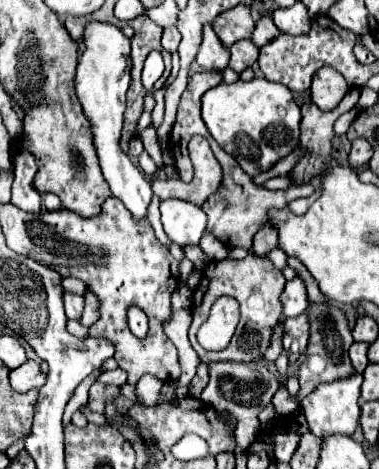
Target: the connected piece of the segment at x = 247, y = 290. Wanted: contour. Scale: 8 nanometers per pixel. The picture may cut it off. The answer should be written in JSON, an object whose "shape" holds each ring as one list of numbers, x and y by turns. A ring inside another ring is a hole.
{"shape":[[247,254,243,260,223,260,223,262,209,262,207,268,203,270,203,278,199,282,199,286,193,292,193,324,189,328,189,340,193,350,199,354,201,362,213,362,213,360,239,360,239,362,253,362,263,358,263,354,267,352,269,344,271,344,271,336,275,332,275,328,281,322,281,302,279,296,283,292,285,286,285,278,281,274,281,270,277,270,267,258,259,258,253,254],[229,294,233,298,237,298,239,306,241,306,241,322,235,330,235,336,231,340,231,344,221,350,221,352,207,352,199,346,195,334,199,330,199,326,205,322,205,318,209,316,209,308,213,304,213,300,217,300,219,296]]}

